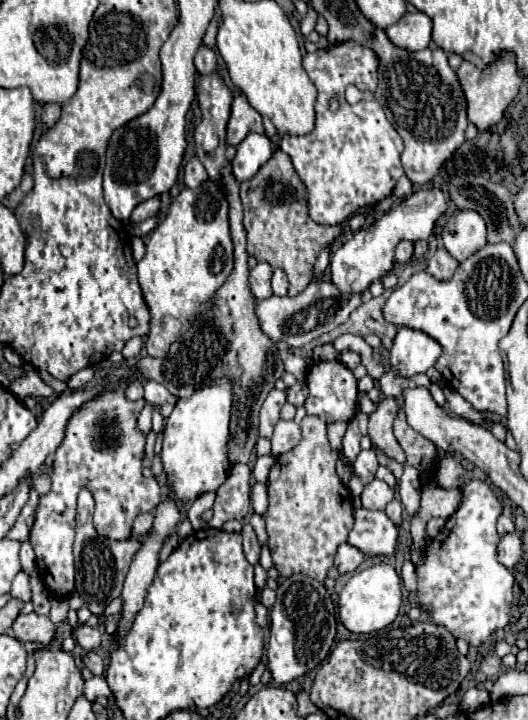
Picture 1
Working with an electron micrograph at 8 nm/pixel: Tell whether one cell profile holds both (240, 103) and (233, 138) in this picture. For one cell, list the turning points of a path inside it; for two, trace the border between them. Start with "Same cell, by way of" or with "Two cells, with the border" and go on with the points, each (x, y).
Same cell, by way of (245, 120), (235, 138)

